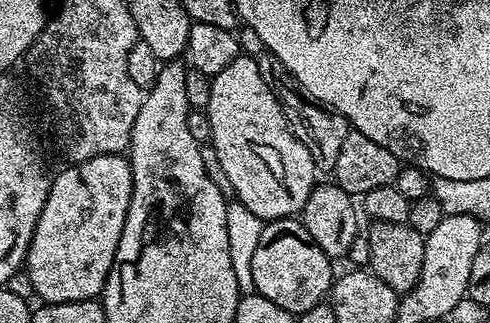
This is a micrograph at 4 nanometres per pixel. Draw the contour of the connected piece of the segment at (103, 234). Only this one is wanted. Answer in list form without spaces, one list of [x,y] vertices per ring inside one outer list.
[[[97,155],[66,167],[51,177],[49,195],[25,262],[34,296],[40,302],[54,305],[90,301],[102,294],[121,243],[121,231],[133,195],[131,163],[126,156]]]

